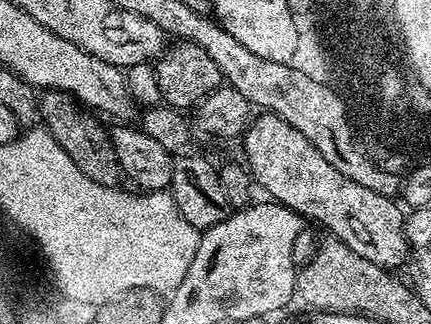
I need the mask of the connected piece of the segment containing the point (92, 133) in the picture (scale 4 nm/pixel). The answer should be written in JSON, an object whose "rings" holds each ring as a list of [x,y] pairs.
{"rings":[[[63,90],[45,91],[40,98],[40,118],[45,129],[49,130],[85,176],[104,186],[119,185],[122,173],[114,145],[110,142],[110,130],[102,127],[93,113],[83,109],[74,95],[65,94]]]}

